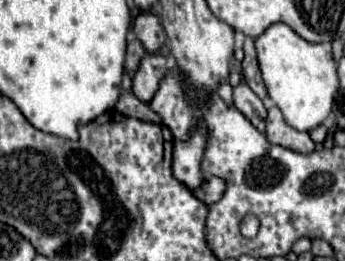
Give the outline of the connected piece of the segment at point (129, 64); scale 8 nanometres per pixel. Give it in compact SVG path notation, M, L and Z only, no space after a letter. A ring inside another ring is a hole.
M134 39L134 41L128 43L128 49L126 49L126 69L128 69L130 75L134 75L140 59L144 55L146 55L146 49L144 49L144 45L138 39Z

